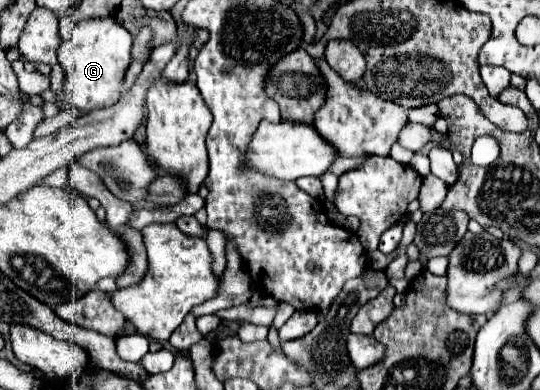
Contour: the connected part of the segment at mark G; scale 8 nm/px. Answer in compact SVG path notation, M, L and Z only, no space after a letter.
M115 18L83 20L75 26L71 42L61 44L59 64L65 70L63 90L67 100L81 112L109 108L123 96L123 78L131 64L133 36Z

